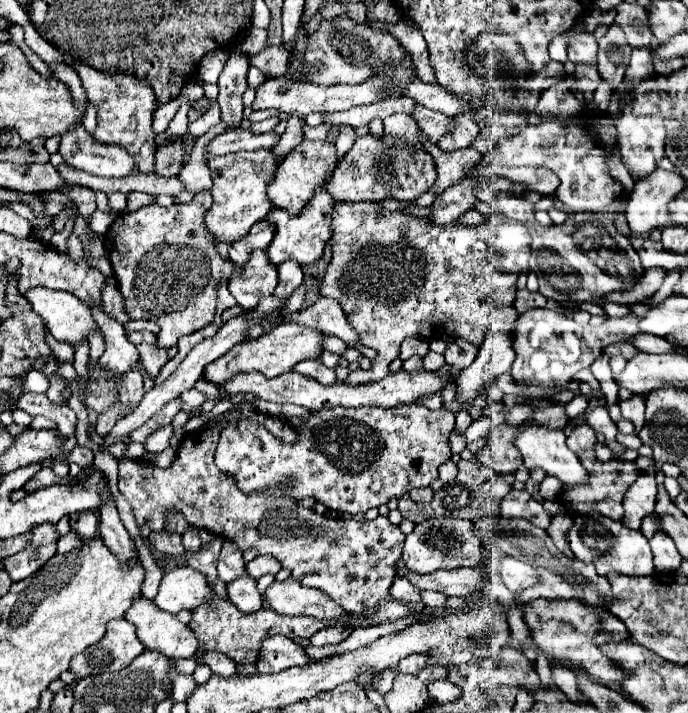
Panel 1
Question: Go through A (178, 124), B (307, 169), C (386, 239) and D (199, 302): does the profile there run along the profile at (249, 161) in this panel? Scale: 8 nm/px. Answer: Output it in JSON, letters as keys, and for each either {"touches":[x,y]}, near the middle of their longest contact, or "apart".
{"A":"apart","B":{"touches":[269,183]},"C":"apart","D":{"touches":[203,218]}}

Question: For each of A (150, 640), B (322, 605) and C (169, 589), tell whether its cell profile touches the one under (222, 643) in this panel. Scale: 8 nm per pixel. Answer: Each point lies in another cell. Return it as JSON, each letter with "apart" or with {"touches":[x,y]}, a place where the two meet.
{"A":{"touches":[194,634]},"B":{"touches":[296,615]},"C":{"touches":[205,601]}}

